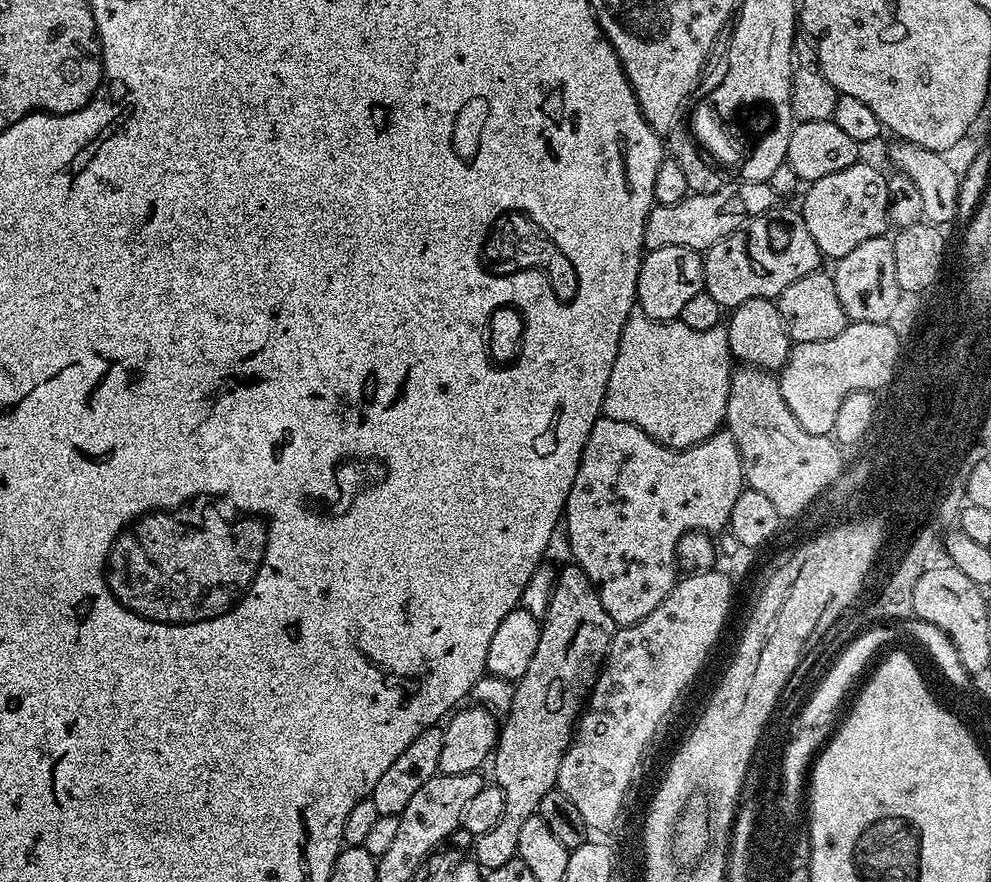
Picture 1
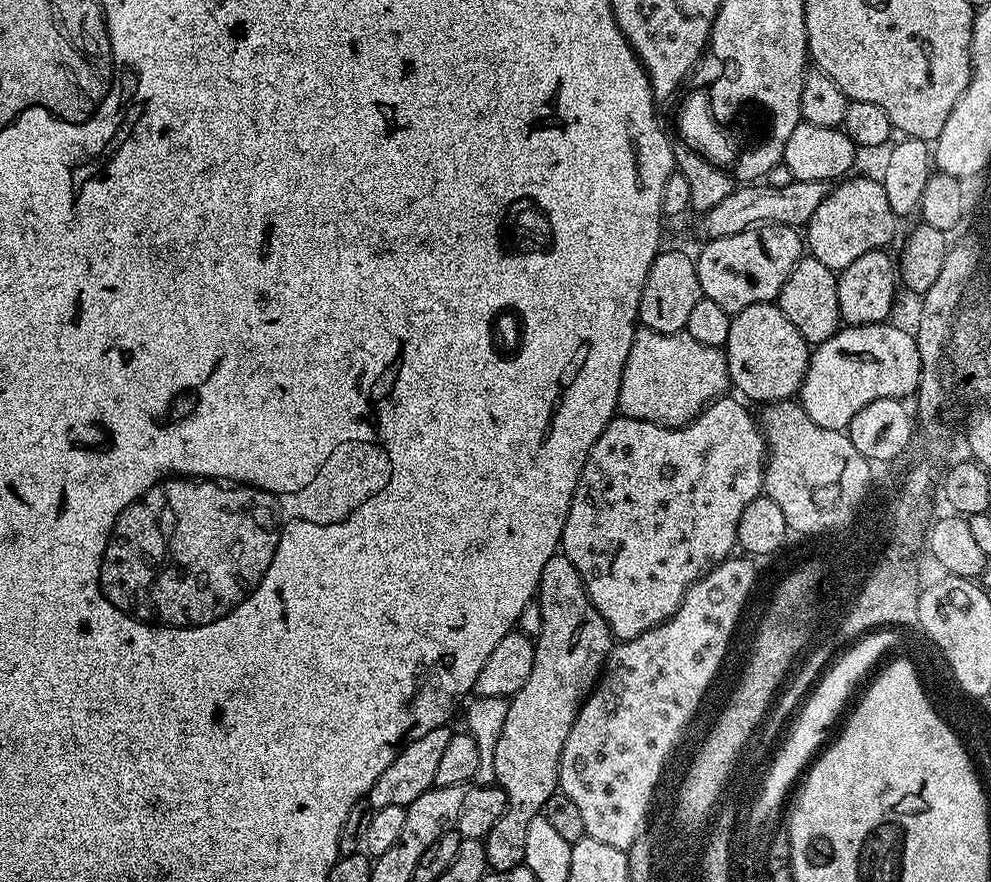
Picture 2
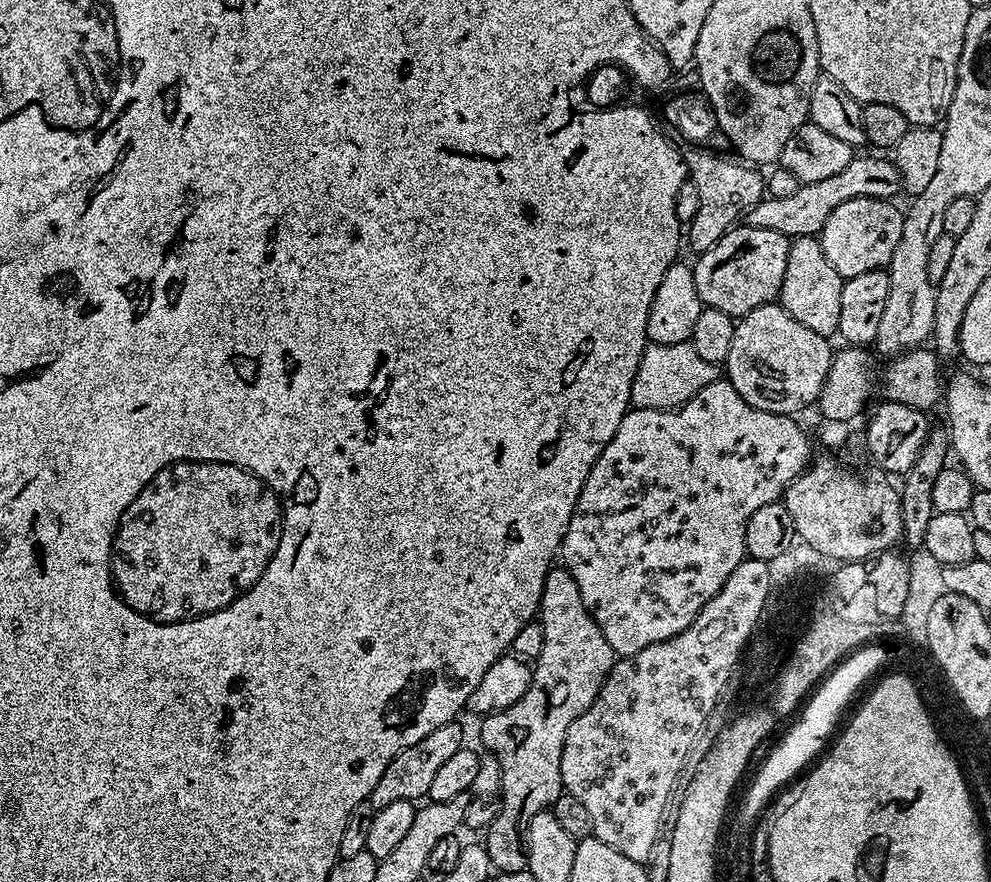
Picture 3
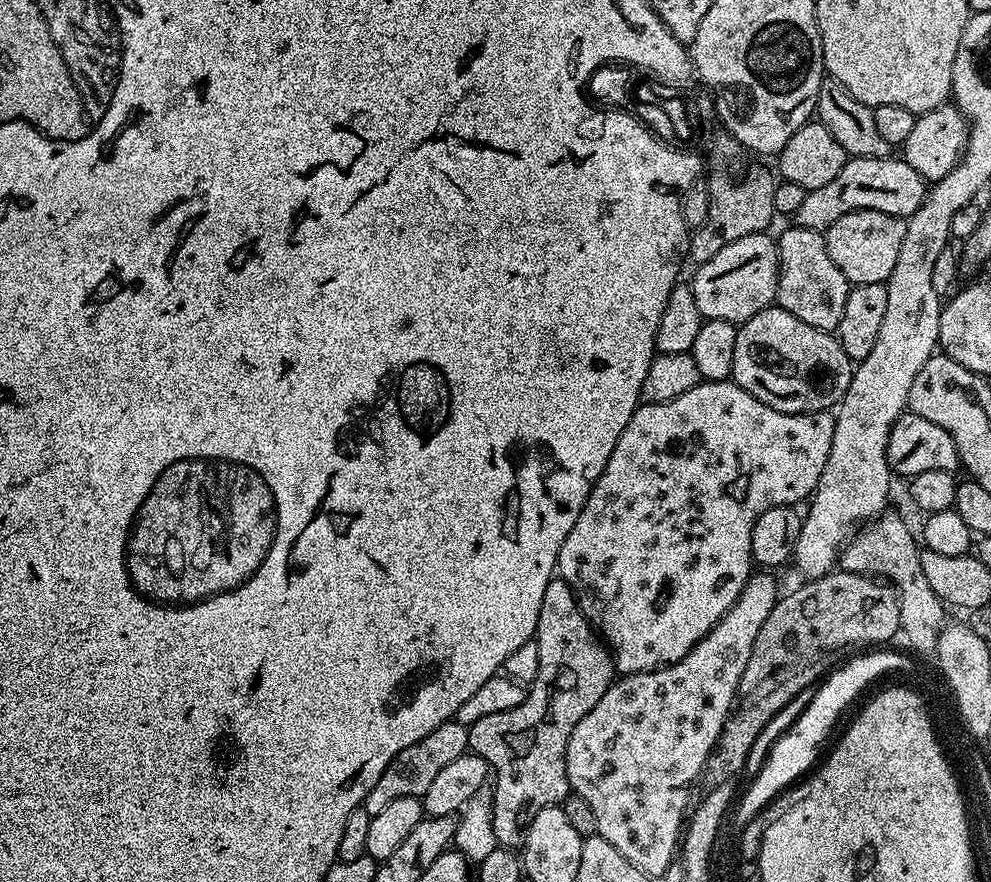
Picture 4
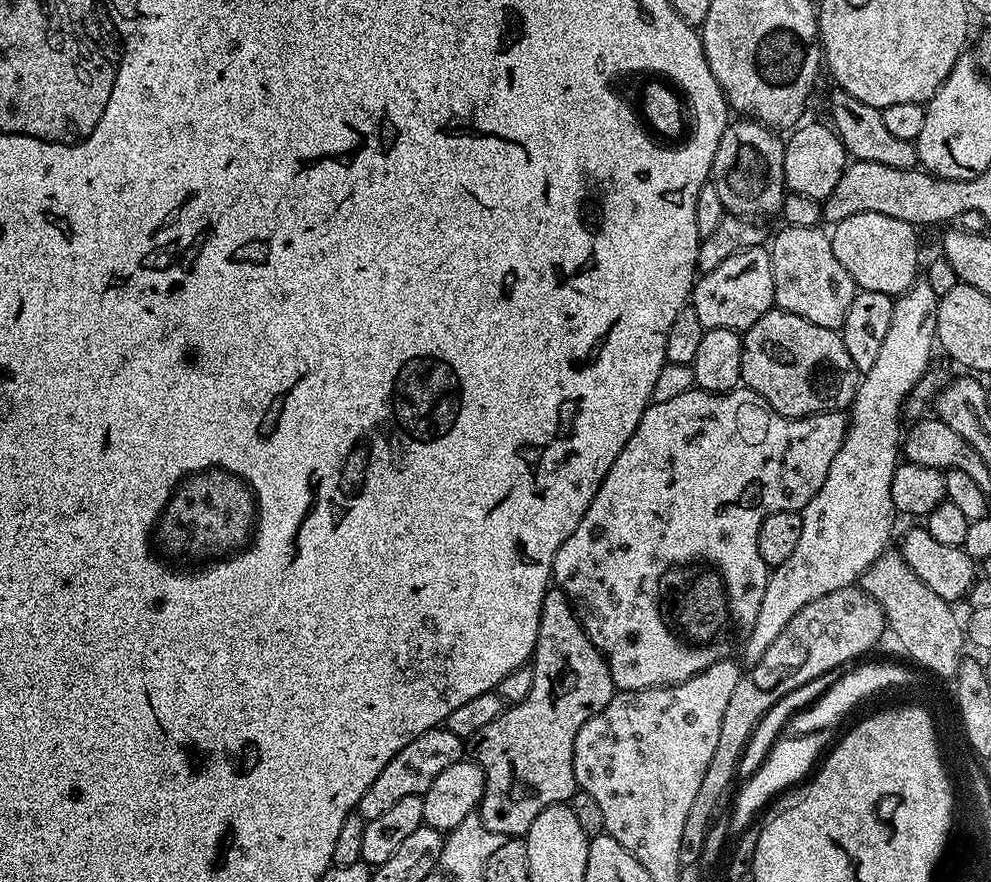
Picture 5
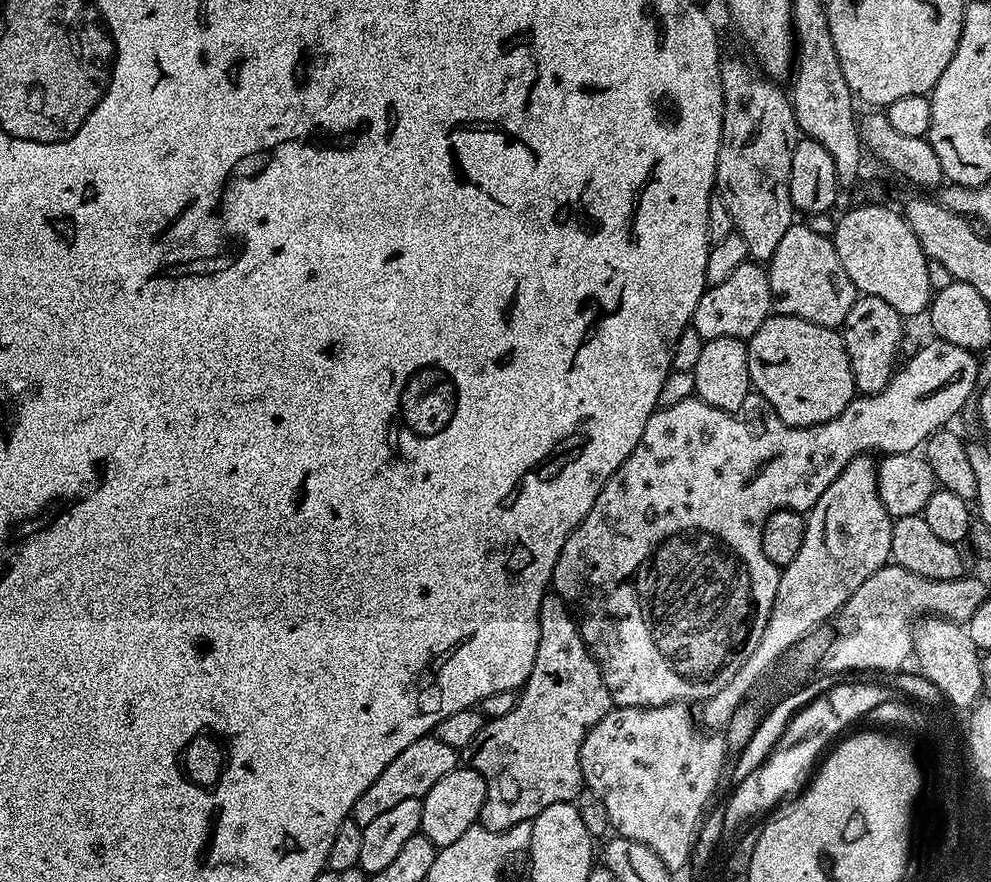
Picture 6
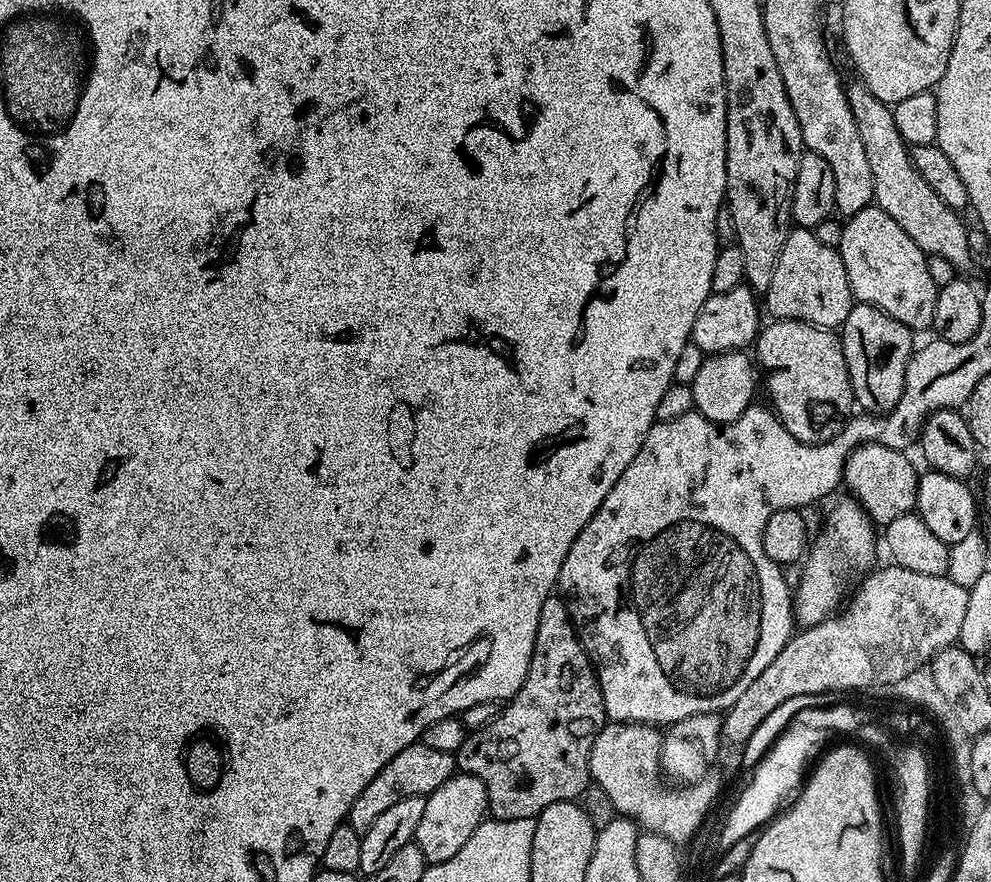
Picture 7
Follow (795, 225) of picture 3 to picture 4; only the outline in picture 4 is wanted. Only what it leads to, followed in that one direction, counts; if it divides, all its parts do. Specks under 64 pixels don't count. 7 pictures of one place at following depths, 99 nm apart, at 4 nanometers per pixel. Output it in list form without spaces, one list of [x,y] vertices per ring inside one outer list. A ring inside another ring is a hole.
[[[892,154],[887,156],[854,156],[848,159],[842,166],[842,170],[838,170],[838,175],[831,182],[826,182],[826,186],[818,186],[805,191],[802,206],[798,206],[794,217],[795,227],[827,233],[828,228],[834,226],[834,222],[838,222],[838,218],[842,218],[842,214],[850,214],[857,208],[878,210],[882,214],[894,214],[905,218],[912,216],[914,210],[918,210],[918,206],[924,201],[926,181],[918,174],[918,170],[914,170],[914,166],[910,166],[902,158],[896,157],[895,160],[894,156]]]

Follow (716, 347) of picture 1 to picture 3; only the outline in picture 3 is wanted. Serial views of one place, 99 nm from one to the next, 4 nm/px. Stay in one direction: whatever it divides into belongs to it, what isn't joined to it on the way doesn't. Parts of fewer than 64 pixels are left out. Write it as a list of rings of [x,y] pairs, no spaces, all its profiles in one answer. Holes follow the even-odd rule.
[[[691,342],[686,344],[653,344],[649,343],[638,364],[638,374],[634,376],[632,387],[632,408],[646,410],[678,409],[690,402],[710,382],[718,379],[717,365],[706,362],[698,355]]]

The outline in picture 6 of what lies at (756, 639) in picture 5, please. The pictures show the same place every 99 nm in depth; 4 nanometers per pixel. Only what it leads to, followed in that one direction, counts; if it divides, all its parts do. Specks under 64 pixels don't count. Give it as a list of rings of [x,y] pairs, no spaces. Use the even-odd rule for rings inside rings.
[[[871,455],[856,456],[844,467],[842,474],[838,474],[838,478],[834,478],[834,482],[822,490],[822,498],[818,498],[818,502],[808,509],[802,550],[798,550],[798,558],[794,558],[794,562],[783,565],[778,594],[754,654],[746,658],[738,674],[734,674],[734,678],[730,678],[730,682],[722,686],[718,694],[703,701],[699,707],[698,720],[705,729],[723,729],[740,705],[749,699],[748,694],[756,683],[771,670],[772,663],[812,634],[810,632],[823,620],[830,619],[835,612],[837,615],[850,594],[854,594],[854,590],[858,590],[858,586],[862,586],[862,582],[866,582],[874,570],[889,563],[894,517],[878,498],[876,465],[877,461]]]

